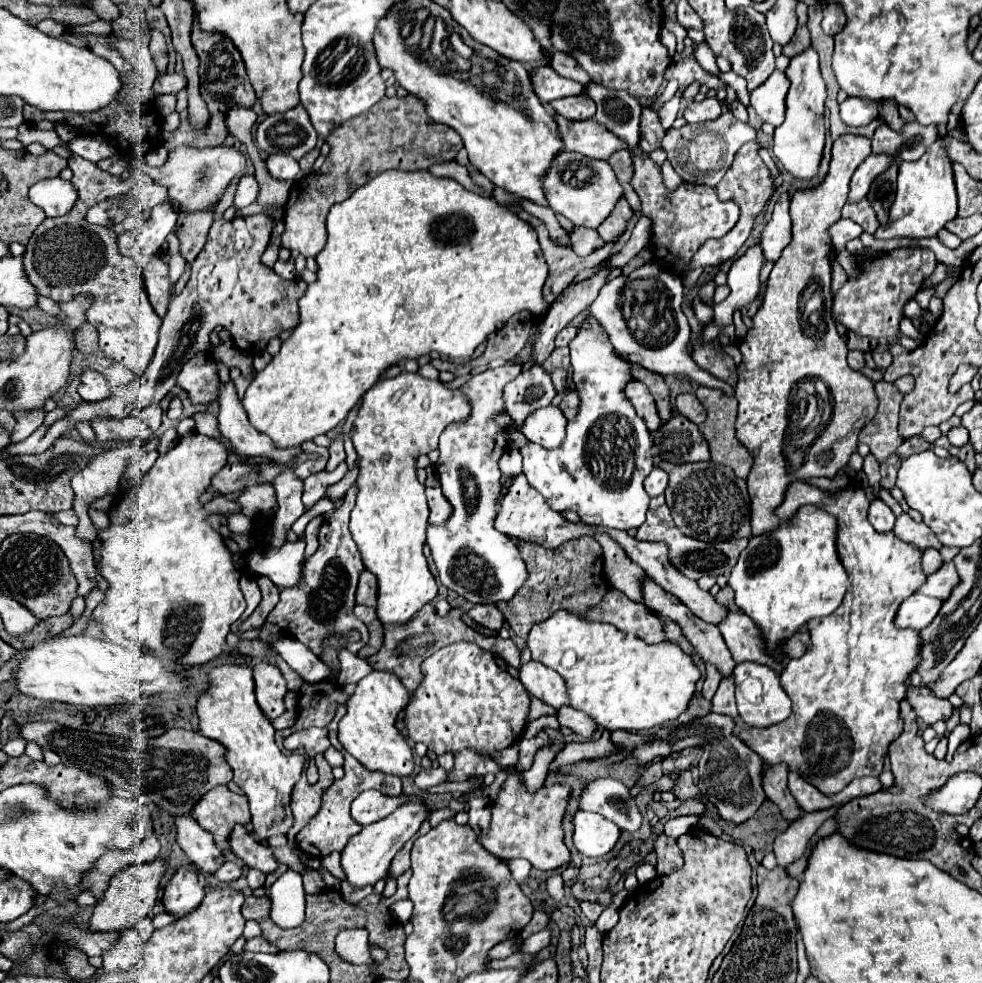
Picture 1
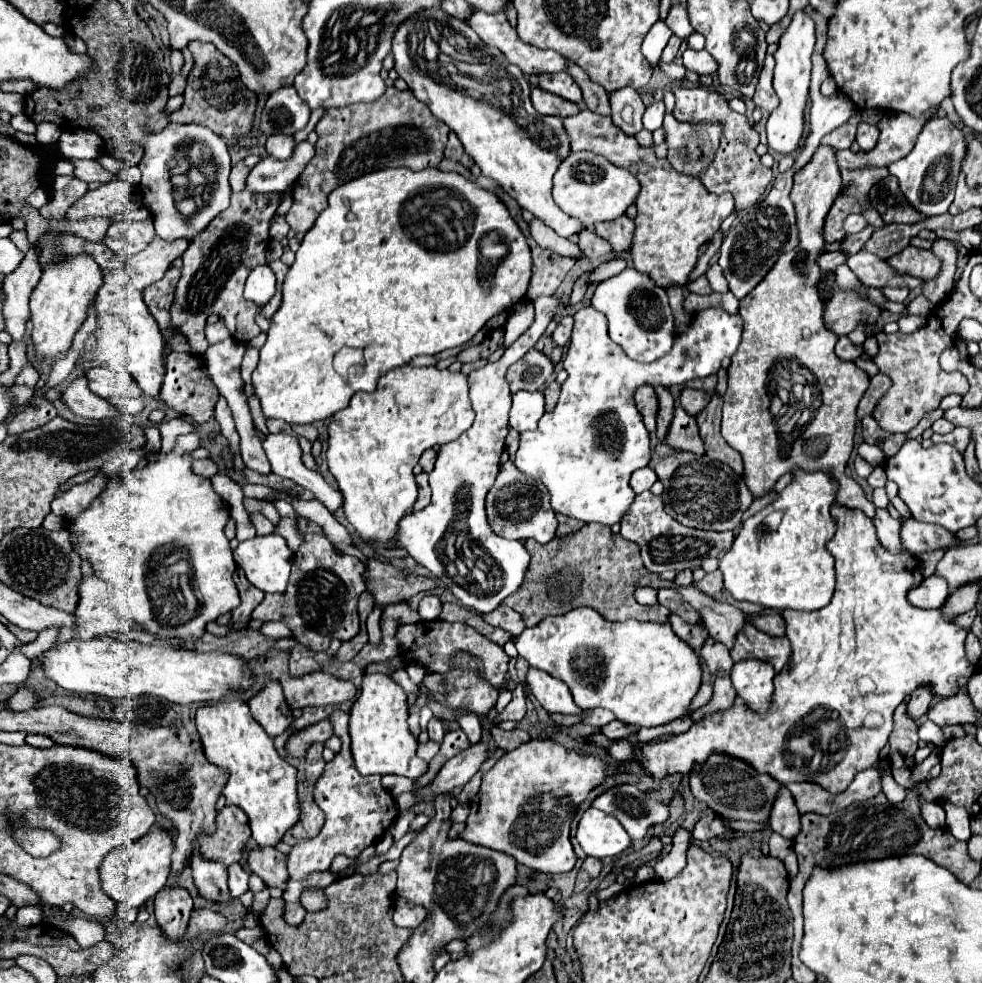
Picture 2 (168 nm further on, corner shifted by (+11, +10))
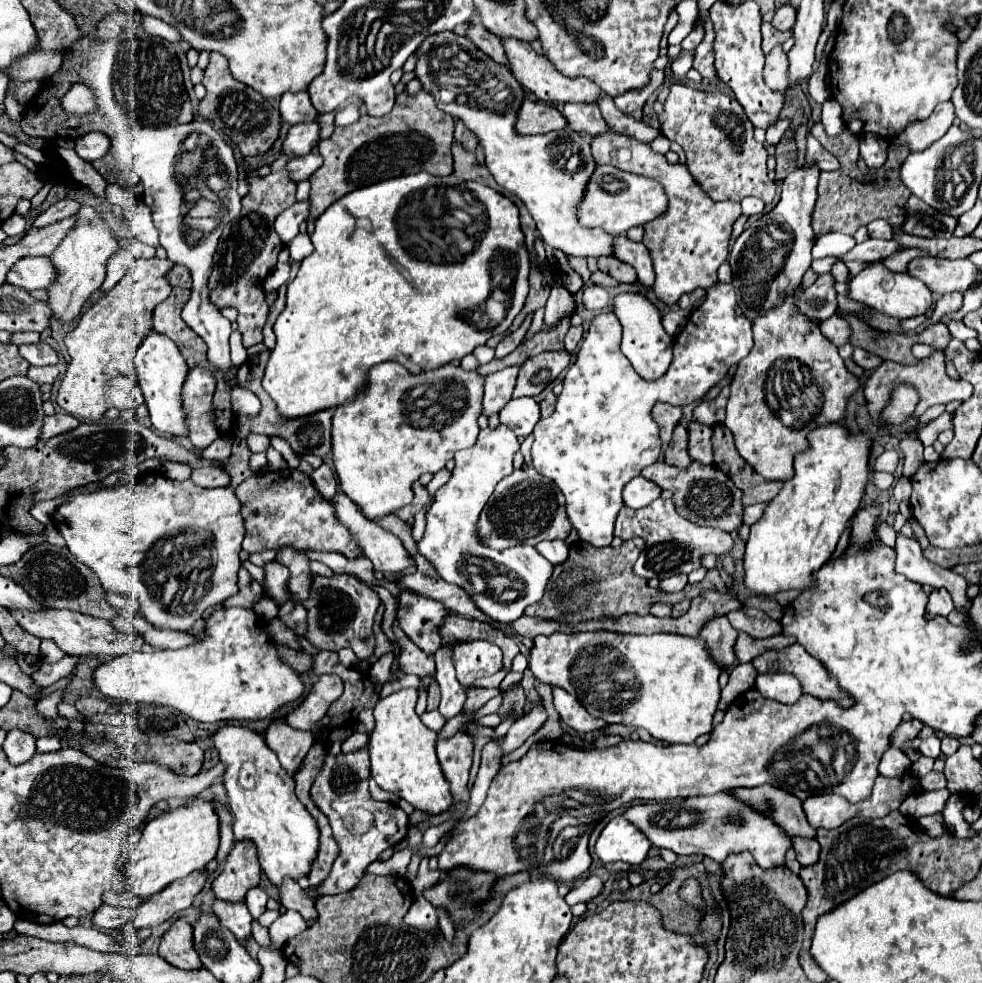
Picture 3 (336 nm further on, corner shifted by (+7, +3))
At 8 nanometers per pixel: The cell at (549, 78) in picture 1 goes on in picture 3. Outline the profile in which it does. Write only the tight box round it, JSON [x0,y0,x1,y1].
[563,102,609,136]

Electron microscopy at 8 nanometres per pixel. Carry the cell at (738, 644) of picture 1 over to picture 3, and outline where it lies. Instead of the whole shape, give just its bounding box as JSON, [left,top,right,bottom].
[753,644,851,708]

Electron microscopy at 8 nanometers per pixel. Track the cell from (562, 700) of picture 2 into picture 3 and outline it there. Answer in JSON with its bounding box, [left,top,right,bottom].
[553,686,607,734]

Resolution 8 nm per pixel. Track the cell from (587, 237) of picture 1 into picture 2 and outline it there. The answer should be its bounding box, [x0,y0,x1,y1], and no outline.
[579,229,613,259]

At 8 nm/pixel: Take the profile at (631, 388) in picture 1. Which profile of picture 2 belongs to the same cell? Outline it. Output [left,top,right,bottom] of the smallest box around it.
[635,387,659,433]

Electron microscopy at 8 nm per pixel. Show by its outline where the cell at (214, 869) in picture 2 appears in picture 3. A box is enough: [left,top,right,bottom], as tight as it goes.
[211,898,251,942]

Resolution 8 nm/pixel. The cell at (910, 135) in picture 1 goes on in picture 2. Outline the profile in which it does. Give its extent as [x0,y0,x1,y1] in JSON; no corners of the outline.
[855,123,879,151]

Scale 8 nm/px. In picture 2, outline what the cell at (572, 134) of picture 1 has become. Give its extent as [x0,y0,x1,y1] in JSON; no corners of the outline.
[563,109,735,287]

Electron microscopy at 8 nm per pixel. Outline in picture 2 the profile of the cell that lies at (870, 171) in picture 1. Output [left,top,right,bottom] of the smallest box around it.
[835,107,939,169]

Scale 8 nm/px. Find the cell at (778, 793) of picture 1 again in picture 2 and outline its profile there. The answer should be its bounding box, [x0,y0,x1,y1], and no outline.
[771,787,801,841]

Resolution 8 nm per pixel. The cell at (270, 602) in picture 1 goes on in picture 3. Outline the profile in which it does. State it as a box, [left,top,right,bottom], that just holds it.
[223,567,263,610]

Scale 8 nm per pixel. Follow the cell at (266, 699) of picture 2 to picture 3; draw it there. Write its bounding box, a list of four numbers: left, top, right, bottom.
[265,718,313,774]

